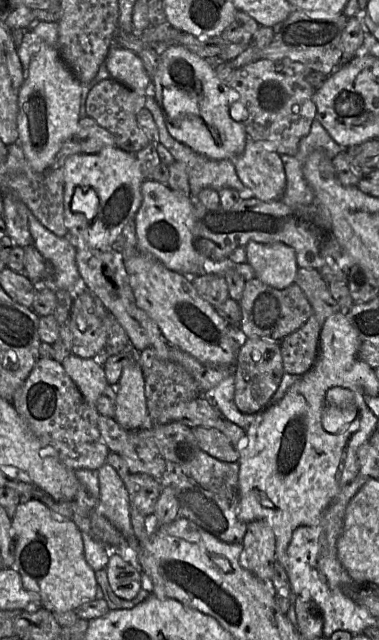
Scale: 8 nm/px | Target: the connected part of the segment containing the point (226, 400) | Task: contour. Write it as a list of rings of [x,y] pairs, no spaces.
[[[234,373],[222,380],[218,385],[212,388],[207,394],[203,394],[206,399],[209,399],[216,408],[221,412],[222,416],[243,428],[246,429],[254,423],[257,418],[265,412],[263,408],[254,414],[245,414],[241,412],[235,404],[235,377]]]

